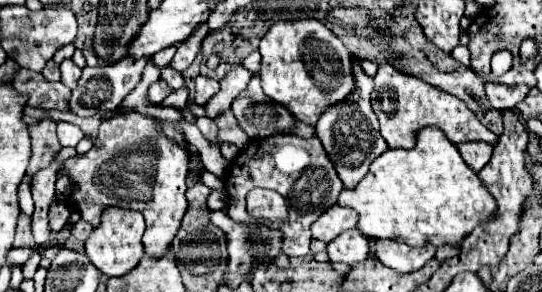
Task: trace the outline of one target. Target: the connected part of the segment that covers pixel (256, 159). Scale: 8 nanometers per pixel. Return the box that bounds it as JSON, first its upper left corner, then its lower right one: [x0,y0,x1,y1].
[225,135,343,257]

